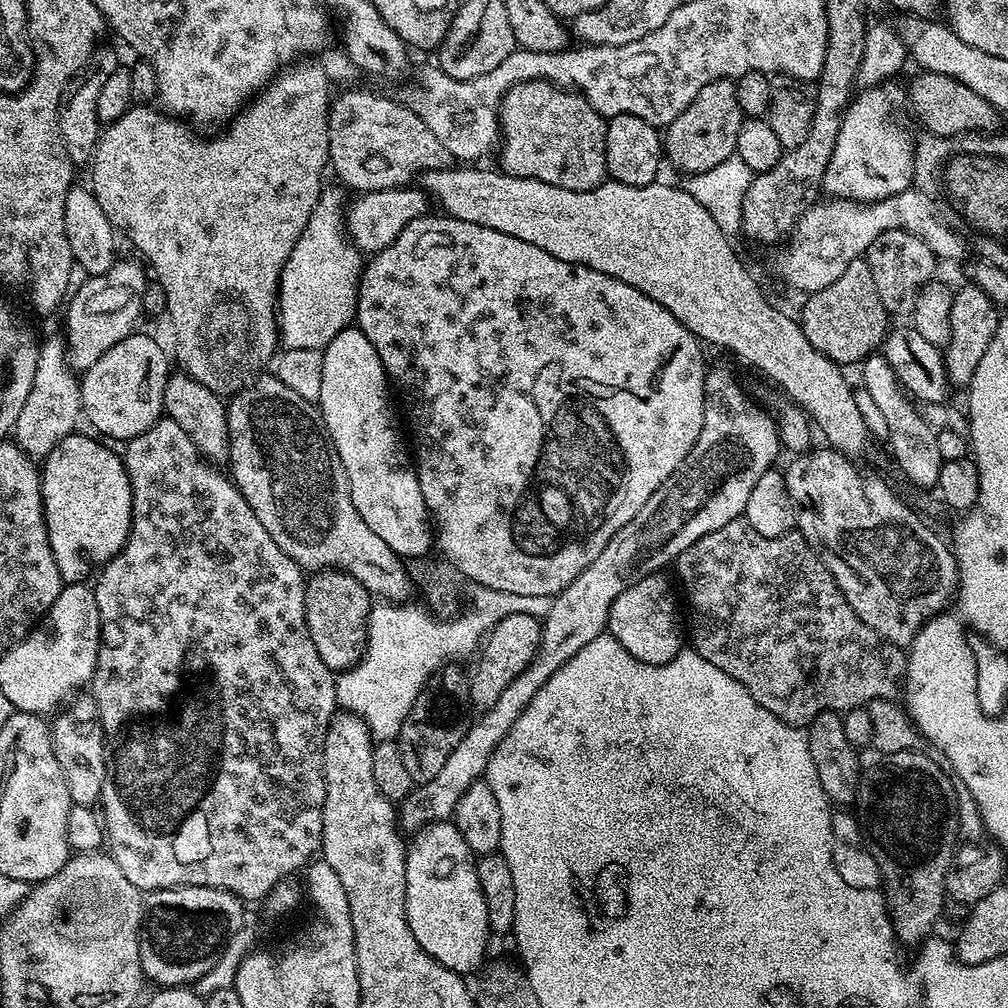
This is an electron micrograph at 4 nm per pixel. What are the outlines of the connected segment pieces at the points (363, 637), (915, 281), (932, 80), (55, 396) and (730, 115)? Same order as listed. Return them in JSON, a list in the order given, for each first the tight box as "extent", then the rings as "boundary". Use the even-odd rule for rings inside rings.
[{"extent":[304,568,372,672],"boundary":[[[321,568],[307,577],[304,587],[307,629],[319,658],[333,672],[348,671],[367,651],[368,616],[372,598],[353,576],[335,568]]]},{"extent":[864,230,938,318],"boundary":[[[902,230],[883,231],[867,248],[864,259],[877,283],[883,308],[890,316],[904,318],[911,315],[920,288],[933,279],[934,266],[938,264],[933,252],[920,238]]]},{"extent":[908,71,998,136],"boundary":[[[921,71],[908,88],[908,98],[912,102],[912,112],[920,119],[925,133],[933,136],[963,136],[976,134],[981,130],[992,130],[998,113],[990,102],[983,100],[970,86],[962,86],[954,78],[937,72]]]},{"extent":[14,339,82,458],"boundary":[[[63,339],[48,340],[39,345],[38,366],[34,370],[34,386],[30,386],[30,398],[22,406],[14,429],[14,443],[33,458],[43,458],[58,446],[62,438],[77,431],[76,423],[82,420],[80,407],[80,380],[68,363]]]},{"extent":[662,79,745,174],"boundary":[[[731,79],[715,80],[702,86],[694,102],[690,102],[674,122],[667,124],[662,136],[663,151],[667,159],[668,156],[672,159],[673,166],[681,168],[684,174],[714,170],[714,166],[726,162],[726,158],[737,155],[738,132],[744,120],[745,115],[738,106],[735,83]]]}]

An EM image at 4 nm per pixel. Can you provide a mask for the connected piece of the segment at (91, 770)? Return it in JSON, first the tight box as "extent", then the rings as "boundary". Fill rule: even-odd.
{"extent":[50,695,106,806],"boundary":[[[77,695],[63,710],[55,713],[56,721],[54,719],[51,721],[50,731],[52,733],[52,749],[58,758],[62,778],[66,778],[66,790],[70,794],[72,803],[92,806],[100,800],[104,789],[106,741],[104,727],[100,725],[100,715],[96,712],[95,700],[91,695],[80,695]]]}

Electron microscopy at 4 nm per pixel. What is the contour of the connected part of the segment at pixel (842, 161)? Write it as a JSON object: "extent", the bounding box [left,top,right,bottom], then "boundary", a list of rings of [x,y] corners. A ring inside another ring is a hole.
{"extent":[823,86,916,202],"boundary":[[[888,86],[865,88],[859,95],[844,110],[842,126],[838,130],[838,142],[834,142],[834,154],[830,154],[830,166],[826,166],[823,191],[838,200],[871,202],[890,198],[910,187],[914,180],[916,153],[914,137],[895,120],[896,96]]]}

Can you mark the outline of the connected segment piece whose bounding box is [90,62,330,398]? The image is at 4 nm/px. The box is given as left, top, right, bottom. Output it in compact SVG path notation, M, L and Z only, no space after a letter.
M300 62L295 66L289 66L271 84L261 88L251 103L232 117L230 123L223 129L225 132L221 134L220 140L196 140L195 134L188 132L187 123L155 107L148 108L152 106L133 106L126 114L122 114L122 118L118 118L101 131L95 153L90 161L90 169L92 168L90 187L98 206L102 206L102 214L106 214L113 228L117 230L125 228L128 231L133 246L146 259L152 260L152 268L156 271L155 279L166 290L168 303L166 316L167 319L172 319L172 328L176 331L176 360L180 363L177 365L187 376L192 376L199 384L206 386L206 390L210 390L215 396L221 398L231 398L243 392L246 381L249 379L248 371L251 368L262 367L264 360L271 361L277 355L280 271L290 258L298 238L306 230L306 222L310 222L310 214L322 191L320 175L323 174L324 168L326 172L330 164L328 158L328 110L330 107L328 76L318 65L312 63L316 62Z

